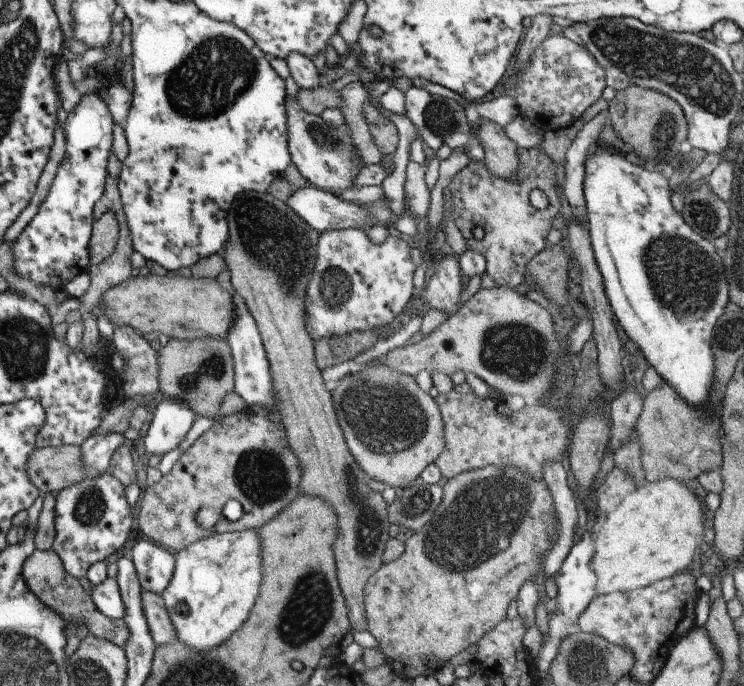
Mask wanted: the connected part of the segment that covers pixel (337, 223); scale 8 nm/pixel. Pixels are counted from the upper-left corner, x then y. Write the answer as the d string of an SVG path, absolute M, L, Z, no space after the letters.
M306 184L305 188L294 188L286 204L306 224L320 233L345 228L359 228L368 232L370 227L378 224L368 221L366 211L354 202L343 201L312 184Z

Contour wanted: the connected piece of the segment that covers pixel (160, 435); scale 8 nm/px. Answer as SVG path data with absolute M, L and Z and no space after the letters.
M164 397L155 409L145 437L147 454L164 455L179 446L197 419L197 412L182 399Z

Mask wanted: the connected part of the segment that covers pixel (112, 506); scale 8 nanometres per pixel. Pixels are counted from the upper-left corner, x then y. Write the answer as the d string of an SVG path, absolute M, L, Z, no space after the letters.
M106 471L104 474L98 474L85 481L74 483L72 486L64 487L56 493L55 536L52 550L60 557L68 574L76 578L87 576L87 570L93 564L105 561L108 556L112 556L116 550L120 550L126 544L134 520L124 489L125 487L118 482L118 479Z

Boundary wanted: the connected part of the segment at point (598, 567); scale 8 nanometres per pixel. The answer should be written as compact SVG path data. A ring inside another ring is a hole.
M670 477L646 482L634 489L626 500L607 514L602 528L594 535L597 551L591 565L597 574L596 596L648 587L685 571L694 558L694 550L700 547L704 538L706 518L702 509L702 498L695 487L695 484Z

